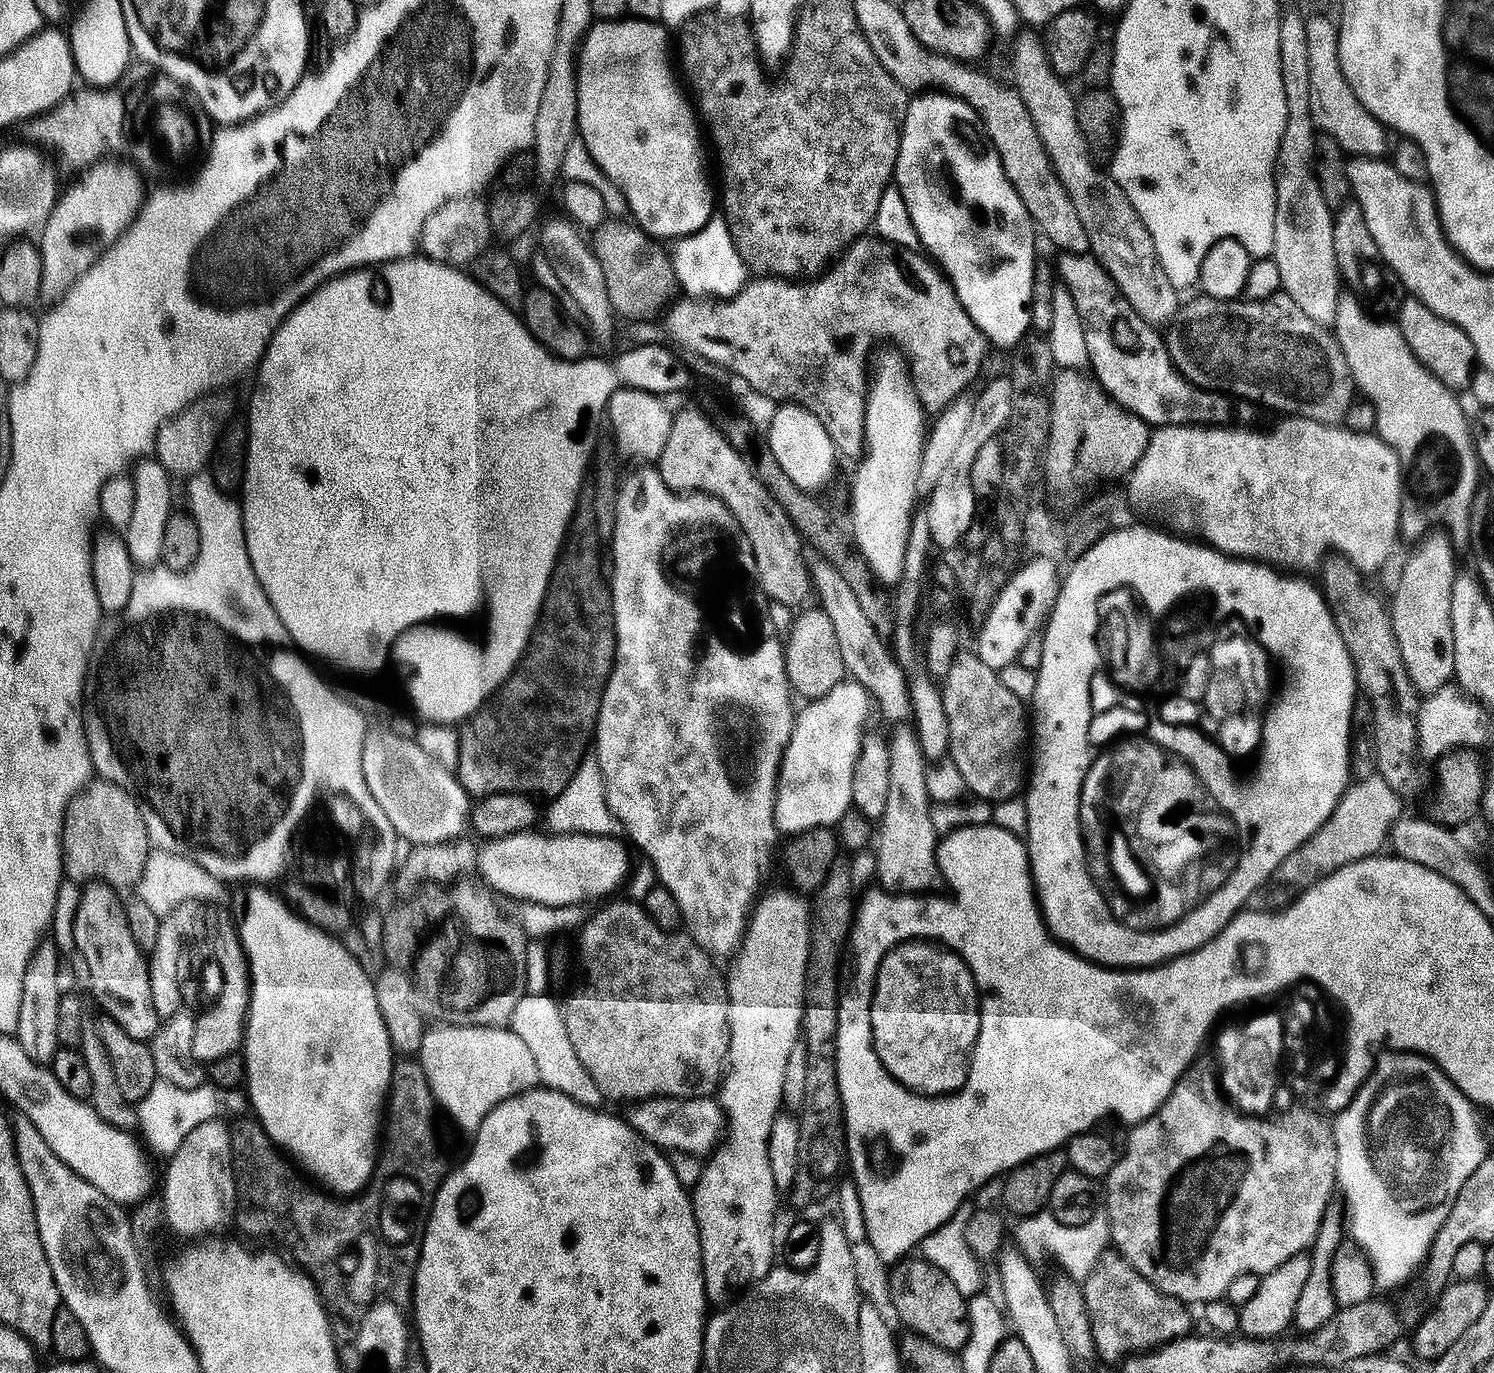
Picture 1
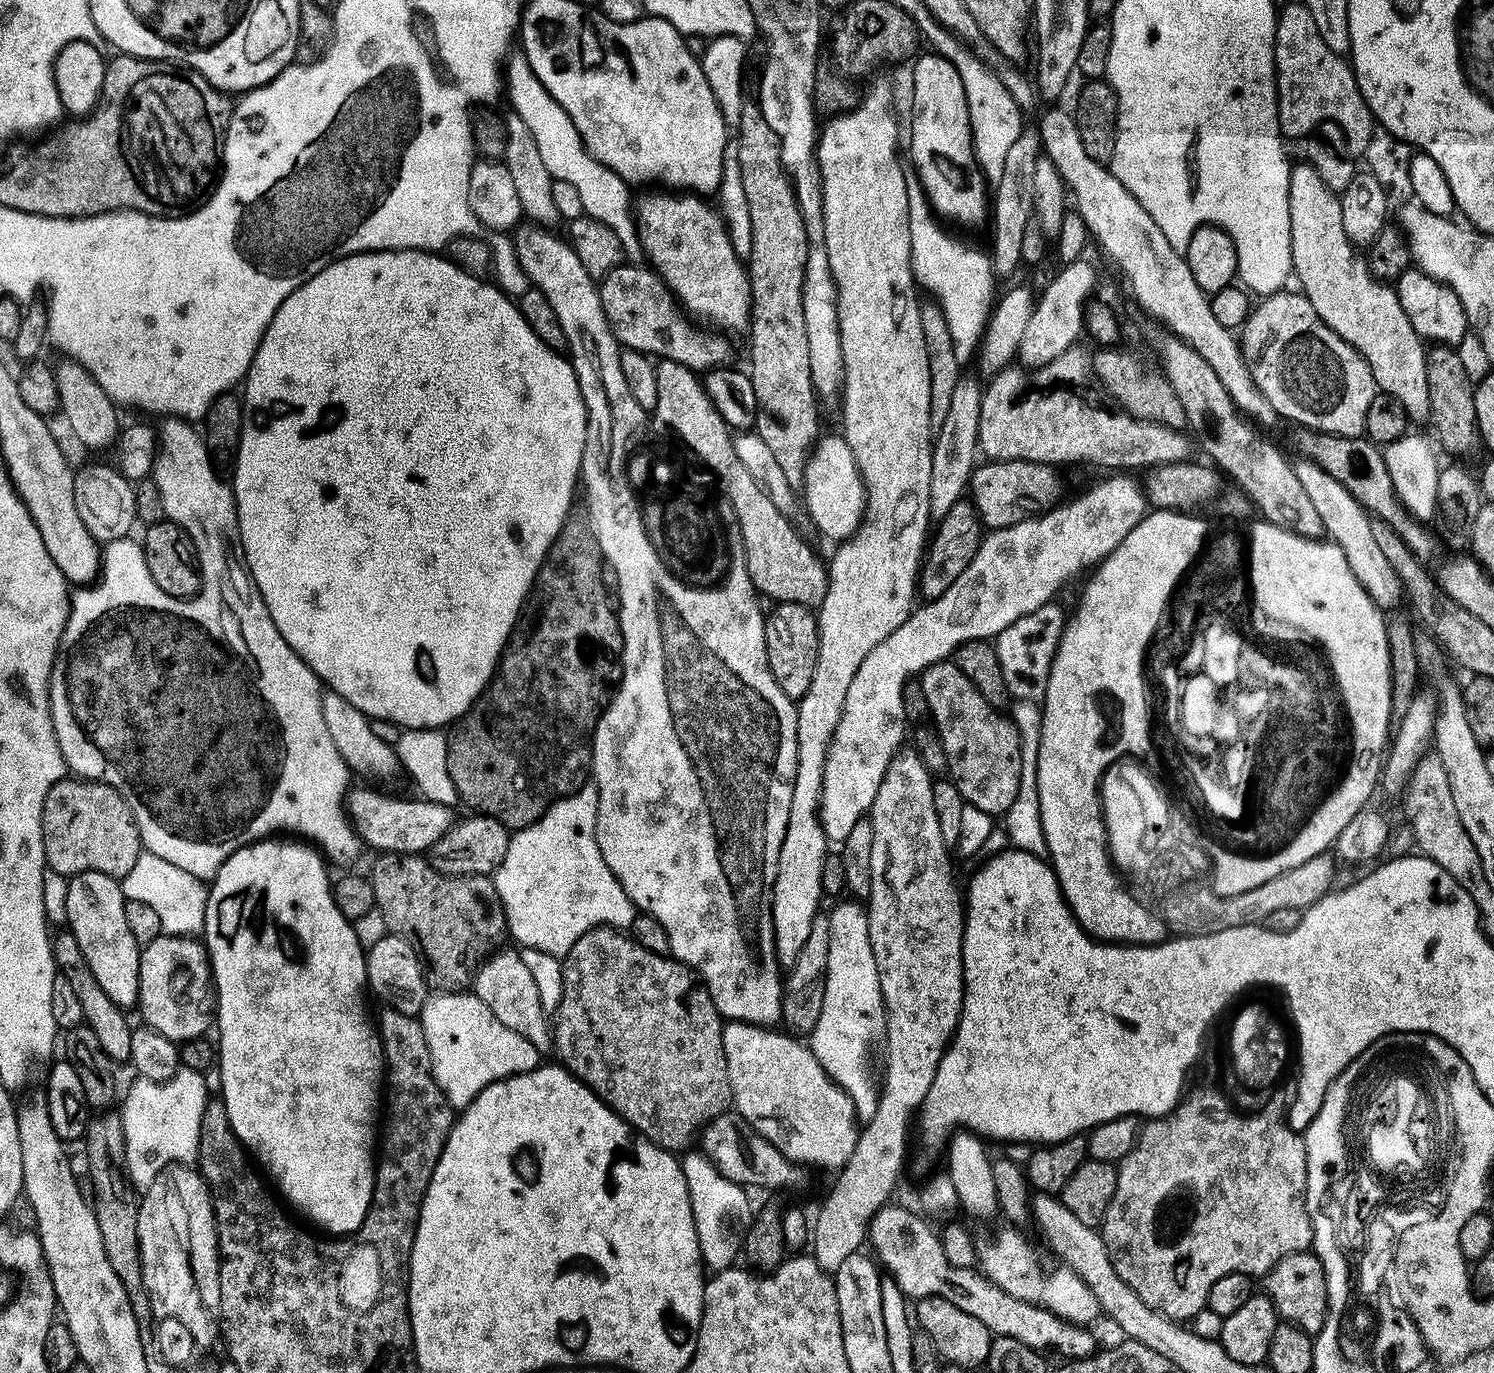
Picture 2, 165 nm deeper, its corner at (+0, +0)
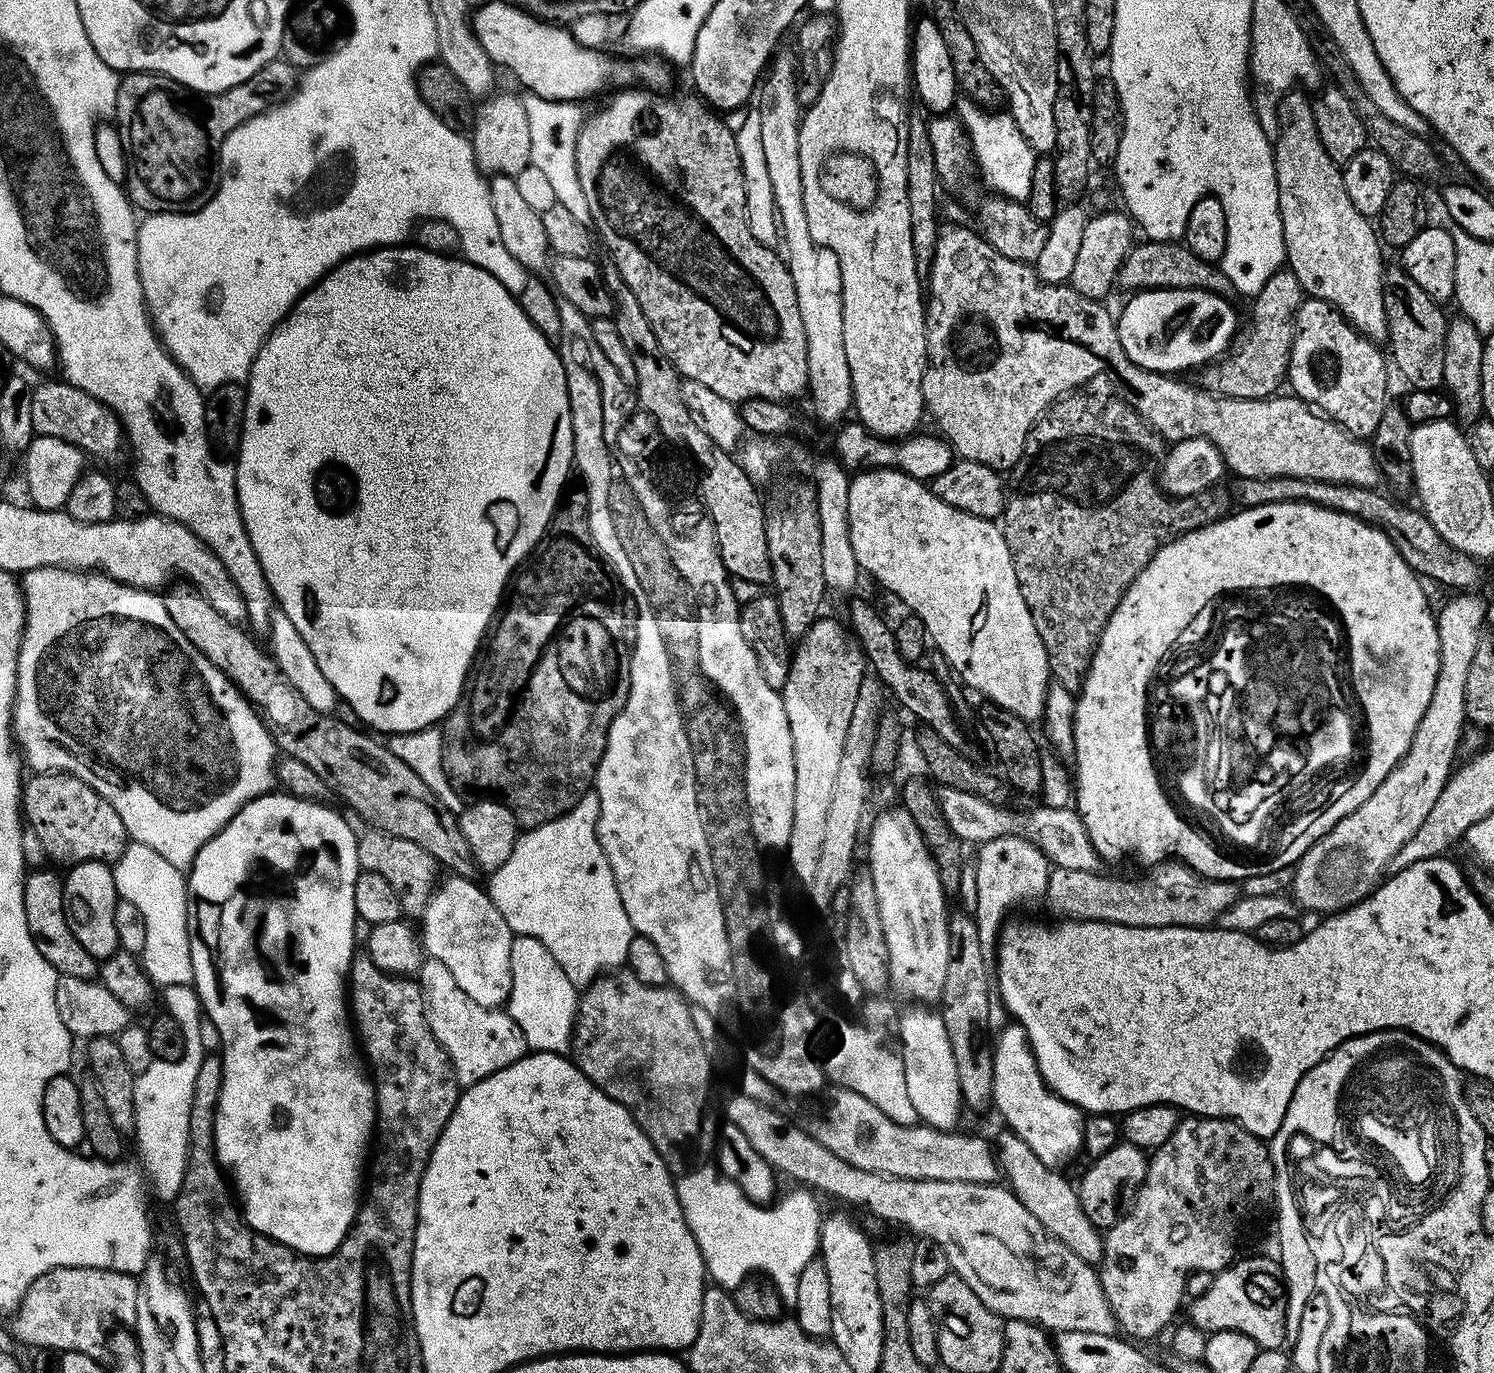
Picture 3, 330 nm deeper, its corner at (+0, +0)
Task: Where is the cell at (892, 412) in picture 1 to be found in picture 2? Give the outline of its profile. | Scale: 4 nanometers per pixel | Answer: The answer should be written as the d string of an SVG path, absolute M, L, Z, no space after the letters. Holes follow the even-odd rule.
M876 80L868 88L868 93L859 97L858 103L831 117L828 125L823 125L818 136L816 146L816 162L820 166L820 181L824 191L824 249L830 262L832 277L836 283L837 318L840 321L841 354L844 356L844 376L842 397L844 396L844 429L842 435L844 441L850 446L850 450L856 459L856 465L860 476L866 485L866 511L864 523L854 535L839 545L840 548L832 556L832 561L827 561L828 589L826 598L818 605L816 612L816 629L818 630L818 658L814 678L810 682L810 690L796 704L796 780L792 784L792 801L790 802L790 814L786 834L782 838L782 850L778 854L778 870L772 887L772 917L774 918L774 942L776 943L776 956L781 965L791 966L806 938L810 935L810 928L814 923L817 913L821 911L820 898L824 887L824 861L830 855L830 841L824 832L824 825L820 823L820 795L824 792L824 766L828 761L828 748L832 744L832 736L836 732L836 726L840 721L840 715L846 702L846 690L850 690L850 682L854 682L854 674L858 674L858 666L862 666L862 658L878 646L902 622L906 622L908 615L914 611L912 599L918 596L918 577L922 567L922 561L926 555L926 541L930 536L930 513L928 499L930 498L930 466L932 465L932 442L934 434L930 430L930 362L926 358L926 338L922 338L922 318L920 317L920 303L916 298L917 285L914 283L912 270L912 251L910 250L910 222L908 221L908 199L906 198L905 169L900 169L900 160L896 157L896 116L892 113L892 88L884 80Z

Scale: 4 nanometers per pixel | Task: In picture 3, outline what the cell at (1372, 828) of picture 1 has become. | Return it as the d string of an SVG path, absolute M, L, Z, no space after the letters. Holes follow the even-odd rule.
M1161 862L1151 870L1145 871L1141 880L1119 880L1116 876L1103 876L1103 871L1097 870L1066 870L1053 867L1048 878L1046 901L1057 912L1057 917L1073 920L1103 920L1115 922L1131 928L1203 928L1213 925L1220 915L1242 896L1239 883L1230 880L1205 880L1191 868L1179 862Z

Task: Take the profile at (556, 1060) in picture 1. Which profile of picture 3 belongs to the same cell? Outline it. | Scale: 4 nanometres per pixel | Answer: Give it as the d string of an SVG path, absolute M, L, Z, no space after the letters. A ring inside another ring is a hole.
M445 875L438 887L428 897L422 915L419 917L418 932L422 937L422 947L429 957L437 959L450 970L452 977L458 982L463 993L468 994L474 1002L489 1009L499 1009L507 1005L508 995L512 989L512 971L510 970L510 946L514 934L510 926L506 926L506 918L494 906L483 887L475 883L475 879L466 876Z

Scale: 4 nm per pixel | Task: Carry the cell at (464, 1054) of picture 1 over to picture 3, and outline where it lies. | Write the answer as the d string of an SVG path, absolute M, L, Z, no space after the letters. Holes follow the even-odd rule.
M427 957L416 976L423 994L428 1029L447 1050L456 1081L461 1087L477 1084L482 1078L518 1061L529 1051L522 1028L507 1011L489 1009L463 993L450 970L437 959Z

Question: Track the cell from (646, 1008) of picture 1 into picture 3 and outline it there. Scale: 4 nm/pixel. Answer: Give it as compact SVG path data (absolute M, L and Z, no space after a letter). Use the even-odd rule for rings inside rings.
M616 970L611 974L598 977L594 983L589 984L579 993L576 1005L576 1021L572 1027L570 1056L580 1072L586 1074L586 1078L590 1078L590 1082L594 1082L596 1088L600 1088L610 1098L614 1098L614 1102L621 1104L636 1119L636 1124L646 1134L646 1138L650 1138L654 1150L658 1150L658 1154L664 1159L664 1164L668 1167L669 1172L673 1174L690 1172L693 1168L701 1167L707 1161L704 1160L707 1156L709 1159L713 1155L718 1133L718 1121L716 1122L718 1112L717 1109L716 1112L712 1109L712 1074L714 1075L714 1067L710 1059L706 1058L702 1038L698 1036L698 1032L695 1030L690 1005L675 987L647 985L640 982L629 970Z

